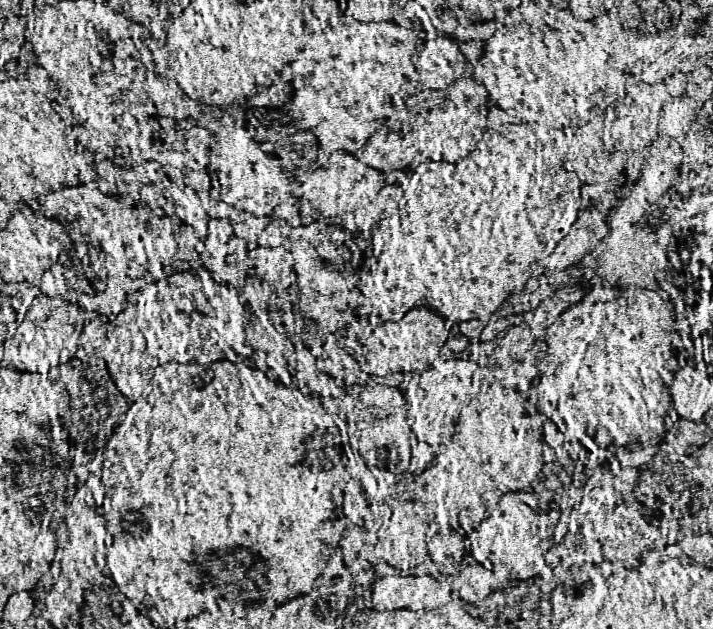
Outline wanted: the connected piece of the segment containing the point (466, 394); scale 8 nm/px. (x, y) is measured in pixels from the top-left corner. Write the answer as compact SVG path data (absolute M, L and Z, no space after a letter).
M464 358L442 360L426 368L424 372L412 376L406 390L406 402L408 402L406 418L416 438L428 444L444 442L450 436L462 408L470 403L474 394L478 392L480 384L482 384L482 370L474 360L464 360Z

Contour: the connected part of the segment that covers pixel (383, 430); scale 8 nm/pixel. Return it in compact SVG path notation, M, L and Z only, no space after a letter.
M388 416L362 432L358 454L366 466L386 472L404 472L410 460L410 428L404 418Z

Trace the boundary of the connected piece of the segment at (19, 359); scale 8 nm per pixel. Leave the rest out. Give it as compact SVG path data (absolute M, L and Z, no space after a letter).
M38 294L26 312L18 316L18 326L4 344L4 364L16 370L46 374L50 368L66 364L74 356L82 330L84 322L76 304Z

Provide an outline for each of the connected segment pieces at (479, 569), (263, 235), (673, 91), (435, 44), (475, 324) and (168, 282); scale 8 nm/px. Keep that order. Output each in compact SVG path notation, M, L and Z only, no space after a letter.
M480 564L462 568L452 582L452 588L454 588L454 592L458 592L462 604L478 604L490 592L494 592L498 586L500 586L500 582L498 582L496 574Z
M270 218L268 226L258 236L258 244L260 246L286 246L288 234L290 234L290 226L284 220Z
M680 70L674 72L672 76L668 76L668 78L664 80L664 86L666 86L666 90L668 90L670 96L684 96L686 84L688 84L688 74L684 74L684 72L680 72Z
M438 34L416 54L418 82L424 88L442 88L464 72L464 64L466 60L454 40Z
M466 320L466 322L460 322L458 326L460 326L462 334L468 336L468 338L480 336L480 332L482 332L482 328L484 328L484 324L482 324L480 320Z
M178 272L130 294L128 308L114 318L102 352L116 388L134 400L150 392L148 372L152 378L160 356L164 358L162 362L244 362L252 354L252 346L248 342L244 308L236 294L212 278L200 280L198 276Z

